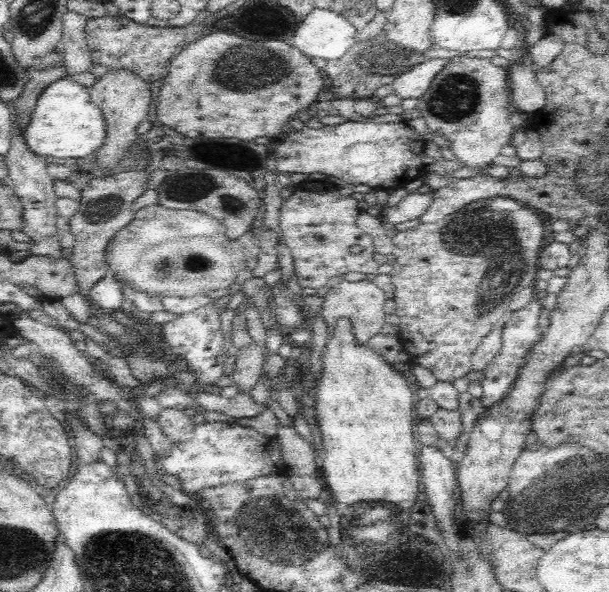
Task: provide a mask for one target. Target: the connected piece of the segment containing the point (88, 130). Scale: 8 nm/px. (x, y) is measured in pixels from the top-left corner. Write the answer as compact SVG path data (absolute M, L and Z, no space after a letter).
M67 77L50 84L38 98L32 119L25 130L25 142L36 157L84 158L103 146L106 138L103 113L91 100L89 88Z

